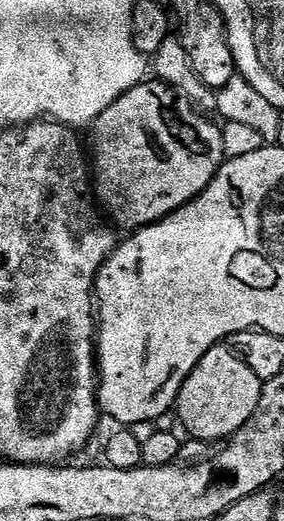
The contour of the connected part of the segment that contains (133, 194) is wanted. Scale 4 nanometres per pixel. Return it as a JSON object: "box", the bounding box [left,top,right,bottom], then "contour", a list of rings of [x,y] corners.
{"box":[90,82,226,230],"contour":[[[159,82],[134,86],[97,118],[90,128],[90,172],[94,177],[95,199],[110,220],[112,215],[113,225],[121,224],[127,230],[146,228],[203,194],[226,159],[221,125],[211,124],[208,120],[211,119],[193,108],[189,100],[182,99],[173,88]]]}

